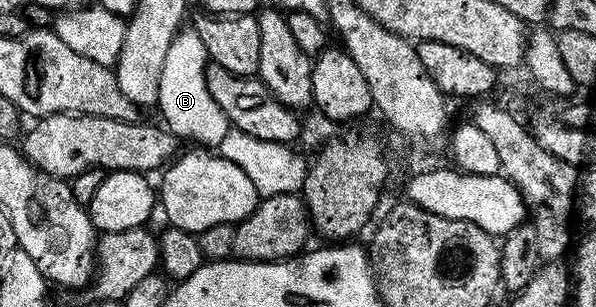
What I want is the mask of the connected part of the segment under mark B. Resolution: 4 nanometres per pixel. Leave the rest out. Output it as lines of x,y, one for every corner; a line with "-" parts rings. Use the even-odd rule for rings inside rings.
186,26
178,30
163,62
157,105
166,120
165,127
174,136
182,140
192,138
192,142
199,147
216,148
225,138
230,125
226,114
206,89
204,72
209,62
206,48
195,27

